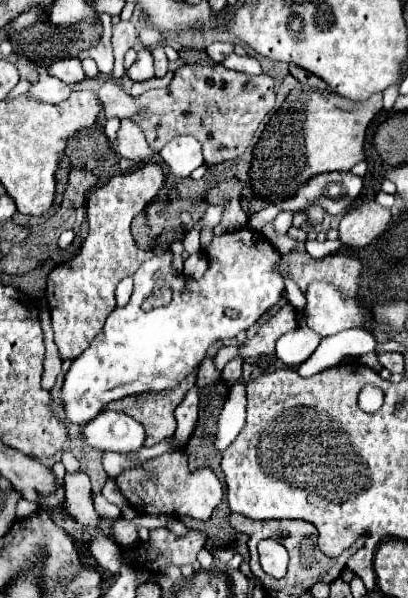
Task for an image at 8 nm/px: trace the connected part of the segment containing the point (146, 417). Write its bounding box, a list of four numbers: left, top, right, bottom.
[109,374,197,447]

